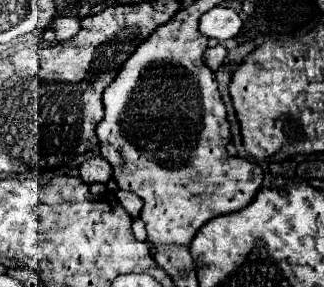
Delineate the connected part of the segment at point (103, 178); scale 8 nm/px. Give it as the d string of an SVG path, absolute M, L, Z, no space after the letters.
M92 157L80 165L80 179L84 183L108 183L112 179L112 167L104 157Z

